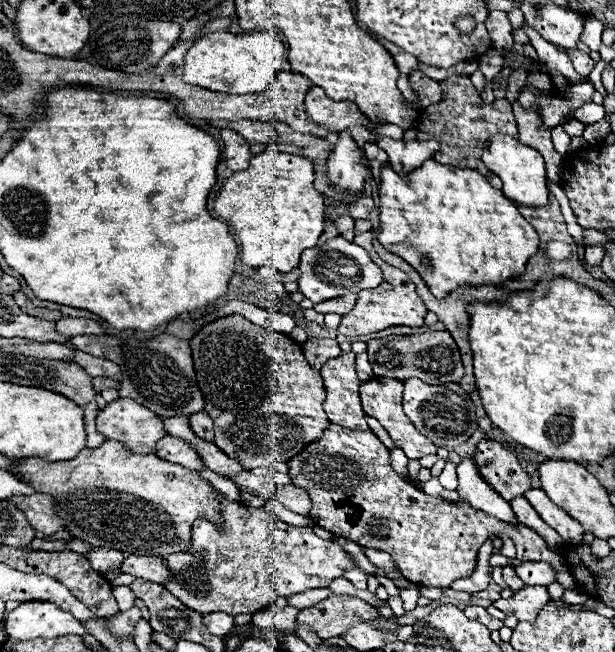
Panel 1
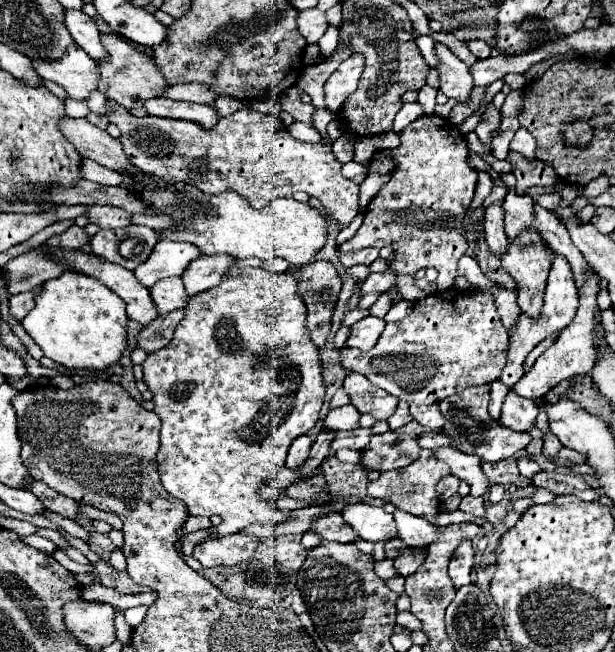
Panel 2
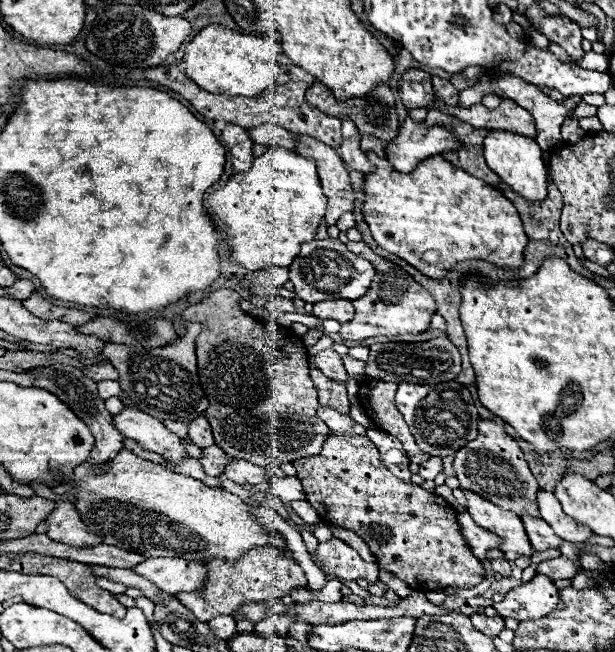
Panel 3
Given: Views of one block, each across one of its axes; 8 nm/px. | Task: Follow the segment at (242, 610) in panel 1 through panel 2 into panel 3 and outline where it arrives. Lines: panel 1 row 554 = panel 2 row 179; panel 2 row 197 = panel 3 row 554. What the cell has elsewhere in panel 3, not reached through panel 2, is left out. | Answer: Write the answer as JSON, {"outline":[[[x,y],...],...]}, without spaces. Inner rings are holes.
{"outline":[[[332,538],[328,542],[320,542],[316,552],[316,560],[326,576],[326,580],[358,580],[364,578],[370,584],[378,584],[378,566],[364,562],[354,548],[346,542]],[[258,546],[244,552],[236,562],[224,562],[220,558],[208,558],[206,562],[206,584],[196,592],[178,592],[176,598],[190,608],[200,622],[208,622],[220,614],[234,614],[248,602],[268,602],[282,598],[294,588],[306,588],[306,574],[290,552],[280,554],[274,546]]]}

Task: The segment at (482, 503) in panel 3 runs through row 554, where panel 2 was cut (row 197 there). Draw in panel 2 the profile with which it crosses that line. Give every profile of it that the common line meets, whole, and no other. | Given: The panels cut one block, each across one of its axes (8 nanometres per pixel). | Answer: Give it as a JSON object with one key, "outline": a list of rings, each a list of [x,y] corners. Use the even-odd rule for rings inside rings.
{"outline":[[[508,192],[508,196],[504,198],[504,230],[508,240],[512,240],[512,236],[518,236],[520,228],[532,226],[532,208],[534,202],[530,196],[518,196],[516,192]]]}

